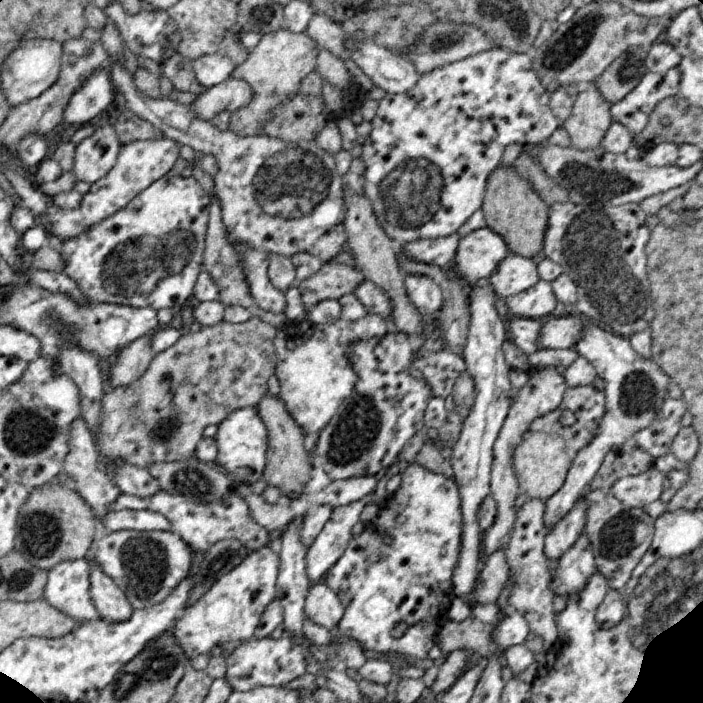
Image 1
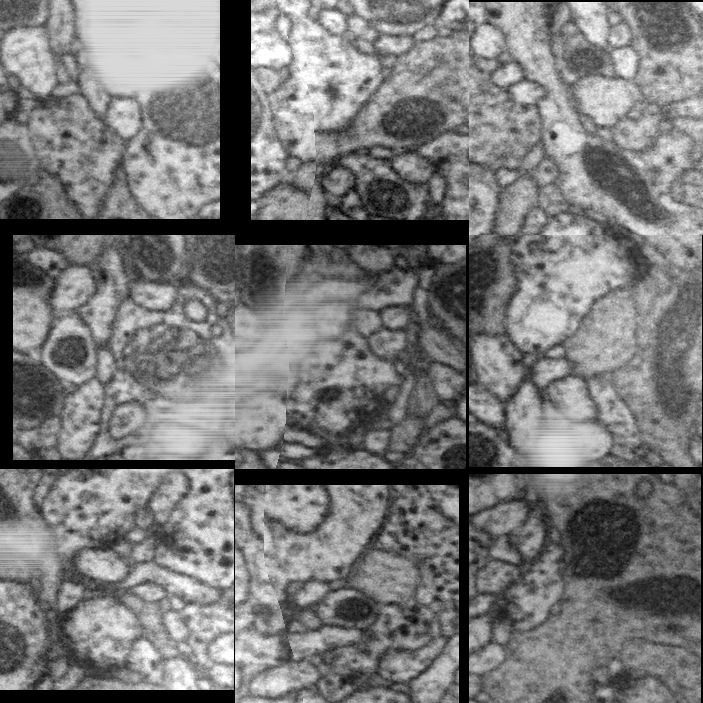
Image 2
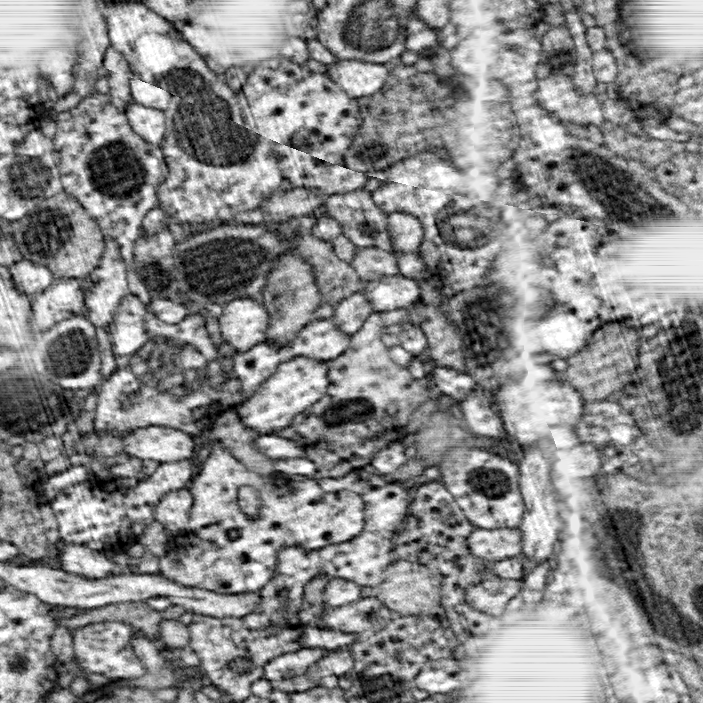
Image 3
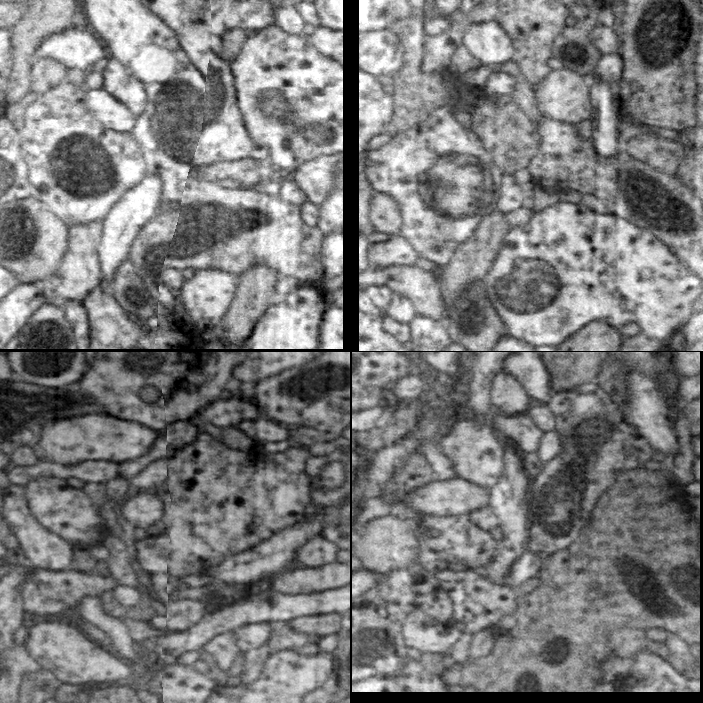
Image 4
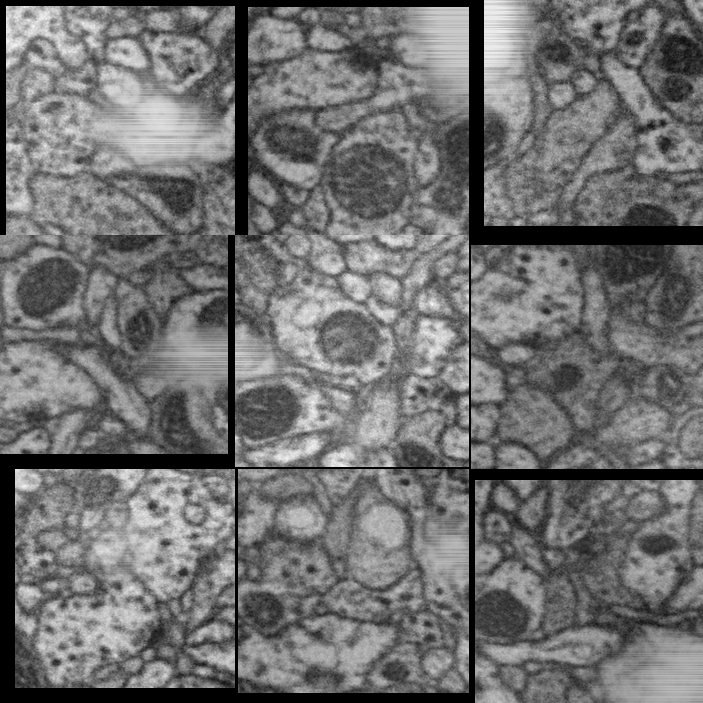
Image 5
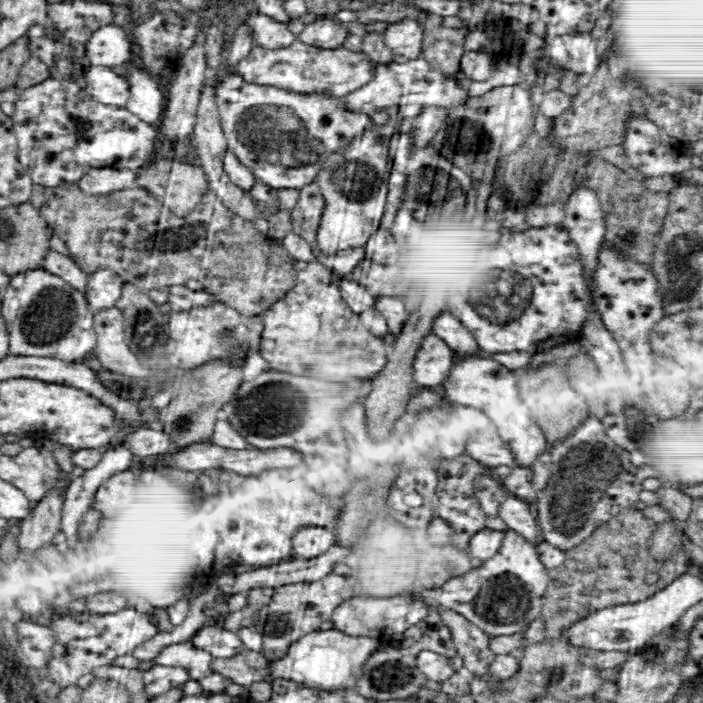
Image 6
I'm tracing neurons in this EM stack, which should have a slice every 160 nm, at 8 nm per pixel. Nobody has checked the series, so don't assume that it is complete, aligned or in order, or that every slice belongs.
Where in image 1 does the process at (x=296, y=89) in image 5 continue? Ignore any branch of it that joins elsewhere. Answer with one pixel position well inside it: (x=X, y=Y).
(x=140, y=163)

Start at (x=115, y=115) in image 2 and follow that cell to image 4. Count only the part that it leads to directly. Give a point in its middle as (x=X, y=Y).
(x=104, y=107)

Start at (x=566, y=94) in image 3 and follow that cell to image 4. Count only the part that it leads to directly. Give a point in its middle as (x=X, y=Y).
(x=565, y=96)

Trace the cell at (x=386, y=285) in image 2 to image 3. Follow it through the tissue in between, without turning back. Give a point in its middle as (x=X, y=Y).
(x=368, y=393)

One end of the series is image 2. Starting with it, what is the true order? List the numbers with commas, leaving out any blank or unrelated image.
2, 3, 4, 1, 6, 5

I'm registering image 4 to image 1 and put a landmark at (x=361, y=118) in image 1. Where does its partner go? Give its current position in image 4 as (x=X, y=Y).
(x=547, y=194)

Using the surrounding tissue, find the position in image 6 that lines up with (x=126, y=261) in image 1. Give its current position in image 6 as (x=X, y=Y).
(x=273, y=121)

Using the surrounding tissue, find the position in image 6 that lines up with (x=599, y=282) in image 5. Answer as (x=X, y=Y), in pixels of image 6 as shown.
(x=590, y=274)

